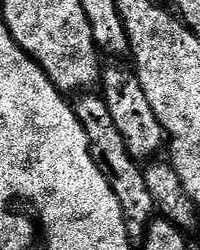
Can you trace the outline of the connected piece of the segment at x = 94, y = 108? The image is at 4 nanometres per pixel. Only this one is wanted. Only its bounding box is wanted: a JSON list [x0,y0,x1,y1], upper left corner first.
[72,91,155,234]

